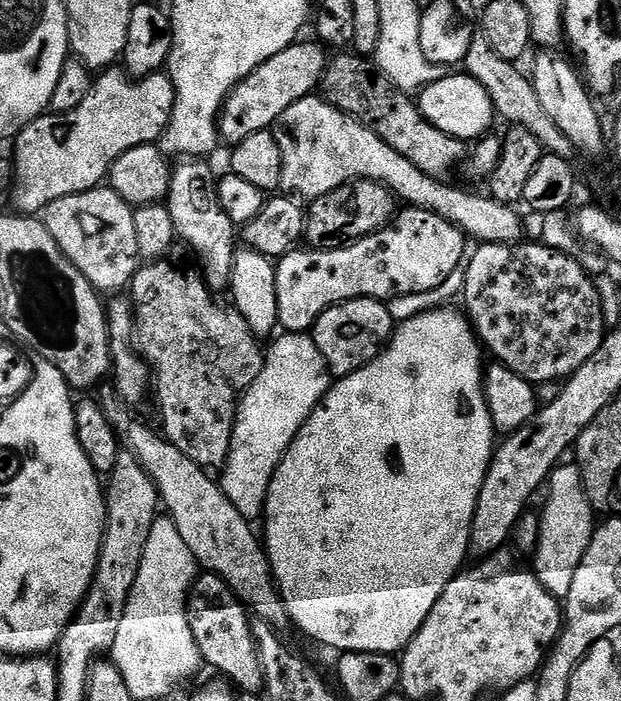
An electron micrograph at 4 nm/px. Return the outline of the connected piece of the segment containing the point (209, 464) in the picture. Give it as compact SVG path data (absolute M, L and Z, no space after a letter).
M157 258L145 263L132 277L130 303L136 321L134 347L150 369L150 388L154 396L156 392L159 427L164 439L178 446L186 458L198 462L205 470L220 470L228 456L240 397L262 370L265 353L262 348L260 352L261 341L253 335L242 314L227 303L219 304L216 301L219 299L195 267L183 268L170 261Z

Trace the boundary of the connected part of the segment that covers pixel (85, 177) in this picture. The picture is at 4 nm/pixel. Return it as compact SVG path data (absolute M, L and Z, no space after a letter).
M116 66L101 71L93 79L90 94L82 98L82 106L74 106L74 110L63 114L39 116L15 137L14 183L10 188L12 204L16 207L13 209L20 214L40 214L47 204L58 198L101 187L107 181L114 162L122 158L126 150L134 150L134 146L143 144L156 144L163 137L175 101L176 91L172 79L163 71L155 72L153 76L132 79L127 72Z

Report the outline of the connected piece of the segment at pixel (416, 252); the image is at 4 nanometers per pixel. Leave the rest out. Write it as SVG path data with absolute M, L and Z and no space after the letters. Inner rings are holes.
M404 206L393 215L391 221L358 240L343 246L329 246L323 250L293 250L279 257L275 265L277 278L277 306L279 327L284 332L308 332L317 318L335 304L344 304L347 300L383 300L391 302L395 296L422 294L442 286L454 270L461 267L465 257L466 237L459 228L455 228L438 214L430 214L421 208Z

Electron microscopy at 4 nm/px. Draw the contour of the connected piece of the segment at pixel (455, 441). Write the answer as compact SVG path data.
M441 306L404 320L393 331L383 352L366 367L341 376L329 387L320 405L298 430L294 442L286 450L282 462L276 467L274 478L268 487L262 513L262 543L268 553L268 565L272 567L272 579L280 589L280 597L288 611L288 619L297 624L306 635L328 648L342 652L386 652L399 654L418 634L426 614L434 610L434 602L442 598L442 590L465 567L464 559L470 556L472 519L478 506L478 494L488 473L494 451L494 429L490 410L484 401L484 369L480 364L482 345L476 338L467 315L451 312L451 307Z

